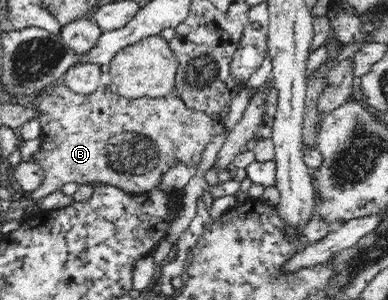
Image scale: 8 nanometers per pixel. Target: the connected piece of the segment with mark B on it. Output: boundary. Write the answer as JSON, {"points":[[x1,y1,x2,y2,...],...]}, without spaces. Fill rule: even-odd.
{"points":[[61,82,41,98,36,108,41,111,41,146,34,155,34,162,44,170,45,176,40,187,30,192,28,205,24,207,21,217,44,211,39,203,66,183,107,183,128,193,150,191,161,182,163,175,174,163,182,162,196,167,196,163,201,161,204,148,221,127,219,119,186,108,184,100,172,96,172,93,164,97,144,96,132,100,122,97,113,83,107,87,100,86,91,94,82,95]]}

